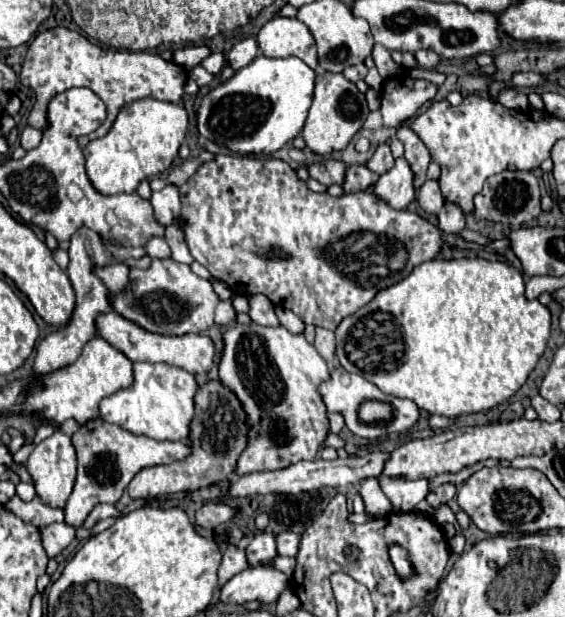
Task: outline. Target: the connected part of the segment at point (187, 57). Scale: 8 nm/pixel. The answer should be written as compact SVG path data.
M193 45L193 47L183 47L183 49L177 49L173 53L173 61L177 65L181 65L185 71L191 71L195 65L199 65L205 57L209 57L211 51L203 45Z

